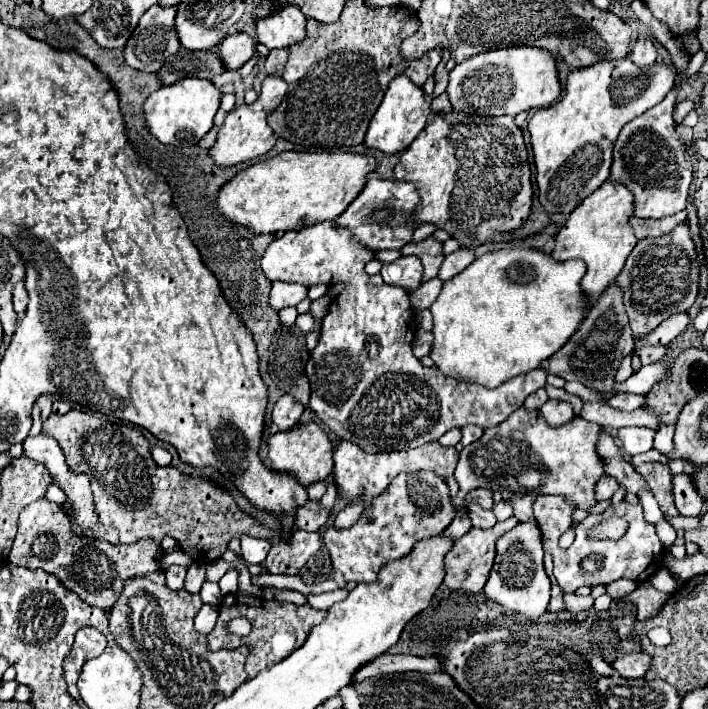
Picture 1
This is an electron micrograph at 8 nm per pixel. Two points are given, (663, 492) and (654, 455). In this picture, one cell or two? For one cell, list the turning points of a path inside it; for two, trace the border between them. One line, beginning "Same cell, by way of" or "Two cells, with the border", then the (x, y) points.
Two cells, with the border (635, 467), (638, 467), (643, 463), (667, 463)

